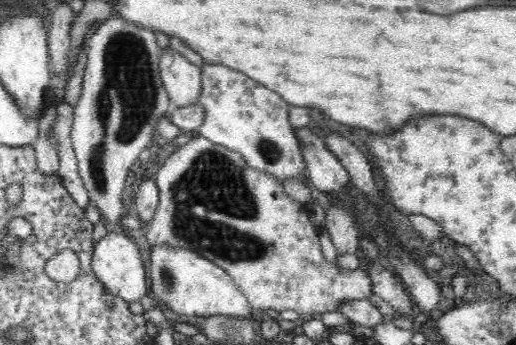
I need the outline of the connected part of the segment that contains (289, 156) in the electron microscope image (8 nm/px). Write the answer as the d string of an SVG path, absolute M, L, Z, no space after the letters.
M204 62L200 67L200 92L196 104L204 109L198 136L238 151L251 167L270 172L279 181L299 178L304 182L306 165L289 121L291 105L277 92L227 64Z

